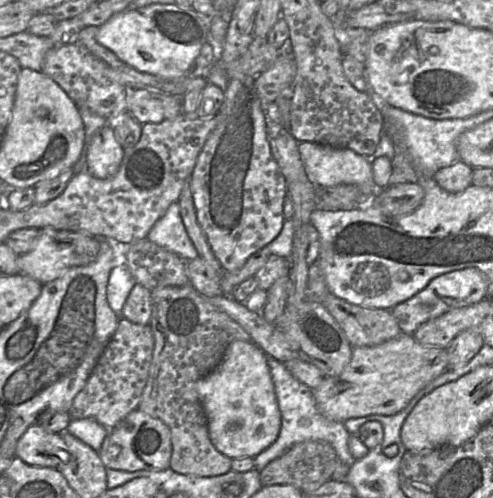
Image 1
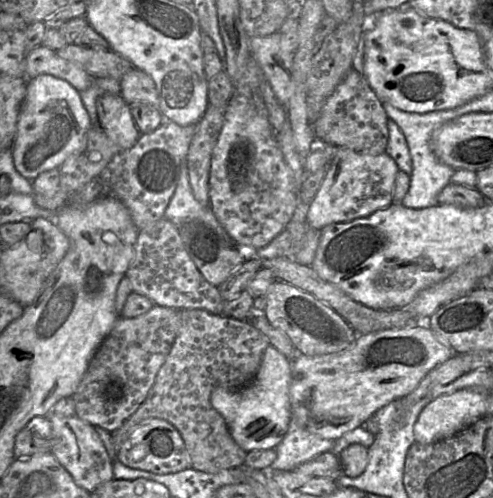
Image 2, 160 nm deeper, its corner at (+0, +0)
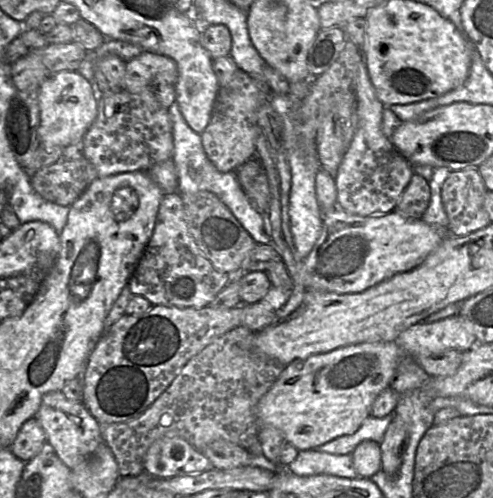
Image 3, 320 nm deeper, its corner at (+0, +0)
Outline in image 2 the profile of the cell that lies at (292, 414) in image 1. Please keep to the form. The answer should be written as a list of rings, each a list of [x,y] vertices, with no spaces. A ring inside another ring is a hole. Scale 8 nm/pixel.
[[[291,418],[283,440],[275,447],[277,456],[269,471],[293,471],[318,455],[331,452],[334,441],[308,432]]]

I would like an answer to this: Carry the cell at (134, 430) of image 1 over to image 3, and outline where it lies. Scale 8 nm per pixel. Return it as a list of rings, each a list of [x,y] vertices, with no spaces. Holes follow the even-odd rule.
[[[180,437],[156,440],[144,459],[144,472],[159,478],[199,474],[212,468],[207,457]]]

